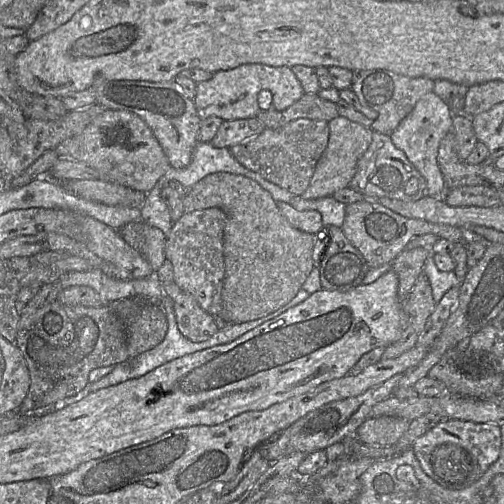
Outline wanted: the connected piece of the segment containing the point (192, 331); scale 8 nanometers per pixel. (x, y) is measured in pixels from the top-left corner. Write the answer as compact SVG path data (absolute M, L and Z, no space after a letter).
M182 291L173 307L178 329L188 340L204 342L218 332L215 317L203 310L192 295Z

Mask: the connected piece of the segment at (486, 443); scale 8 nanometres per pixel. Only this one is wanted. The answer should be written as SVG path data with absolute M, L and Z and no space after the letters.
M443 420L418 438L411 447L423 472L448 490L462 490L478 480L498 459L501 428L463 420Z

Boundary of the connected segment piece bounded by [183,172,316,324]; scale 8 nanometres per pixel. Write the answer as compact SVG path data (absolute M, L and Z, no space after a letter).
M230 172L208 174L187 190L183 207L185 213L220 208L227 216L223 236L225 275L222 307L216 319L226 324L240 324L259 319L289 303L302 289L314 268L313 248L316 236L293 227L279 211L277 202L270 192L256 181Z

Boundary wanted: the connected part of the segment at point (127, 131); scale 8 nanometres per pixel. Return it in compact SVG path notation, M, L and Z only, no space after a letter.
M105 109L81 133L64 140L55 150L60 157L69 157L91 166L97 170L101 180L118 183L144 193L153 189L159 179L172 168L150 127L143 119L128 111Z

